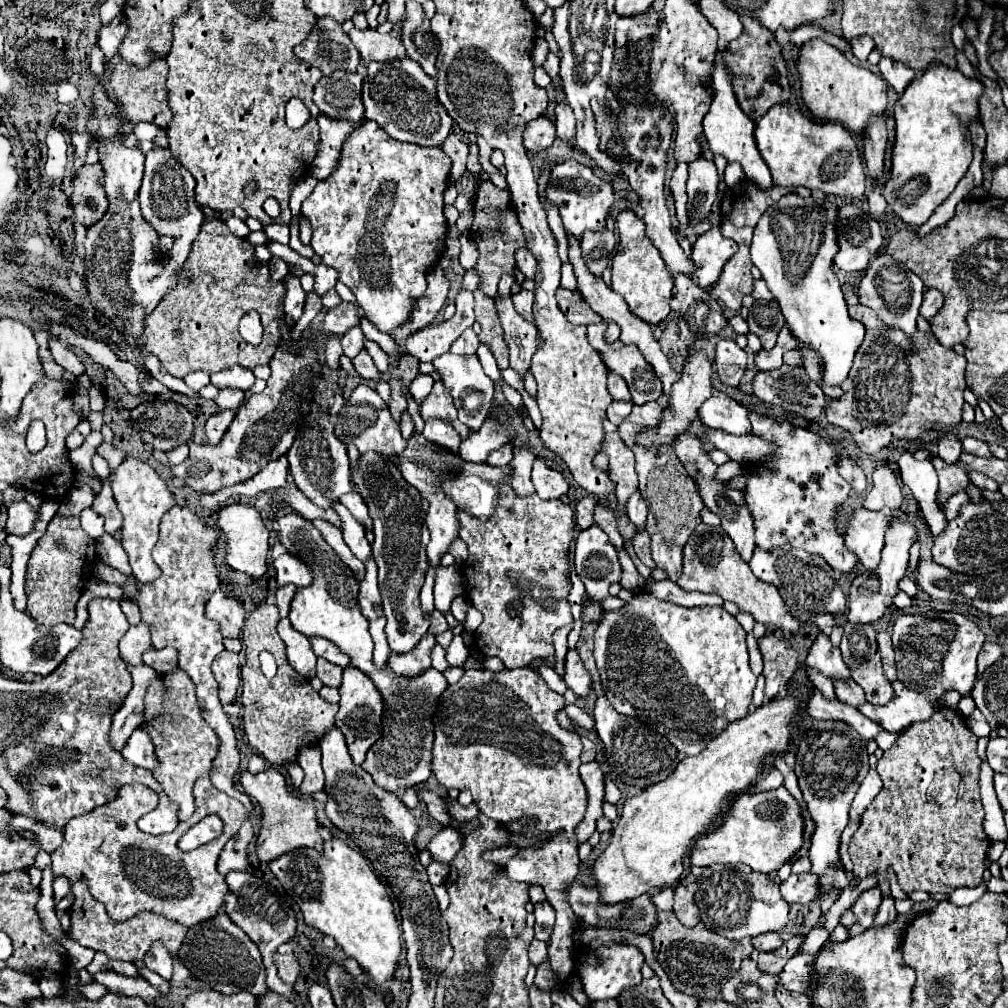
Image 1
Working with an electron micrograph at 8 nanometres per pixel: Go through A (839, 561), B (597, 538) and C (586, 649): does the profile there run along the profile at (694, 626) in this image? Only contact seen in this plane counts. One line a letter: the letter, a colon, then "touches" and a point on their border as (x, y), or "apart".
A: apart
B: touches (615, 610)
C: touches (595, 660)

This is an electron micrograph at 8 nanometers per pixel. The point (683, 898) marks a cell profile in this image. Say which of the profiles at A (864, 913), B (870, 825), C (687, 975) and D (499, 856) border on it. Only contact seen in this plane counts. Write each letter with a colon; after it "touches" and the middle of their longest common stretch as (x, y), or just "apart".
A: apart
B: apart
C: touches (681, 922)
D: apart

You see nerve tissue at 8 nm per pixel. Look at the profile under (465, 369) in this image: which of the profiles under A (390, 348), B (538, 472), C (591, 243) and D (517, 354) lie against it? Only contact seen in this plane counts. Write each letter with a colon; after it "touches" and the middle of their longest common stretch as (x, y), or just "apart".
A: apart
B: apart
C: apart
D: apart

